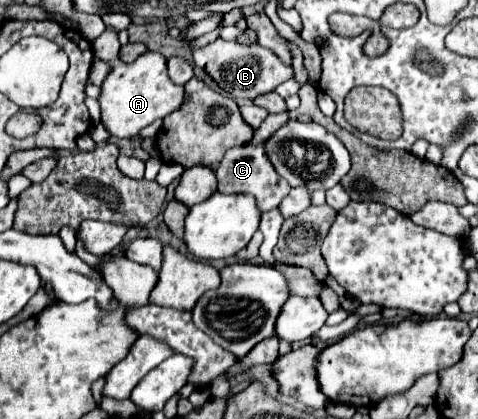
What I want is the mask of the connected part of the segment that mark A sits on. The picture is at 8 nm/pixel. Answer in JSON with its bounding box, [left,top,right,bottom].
[93,29,183,137]

